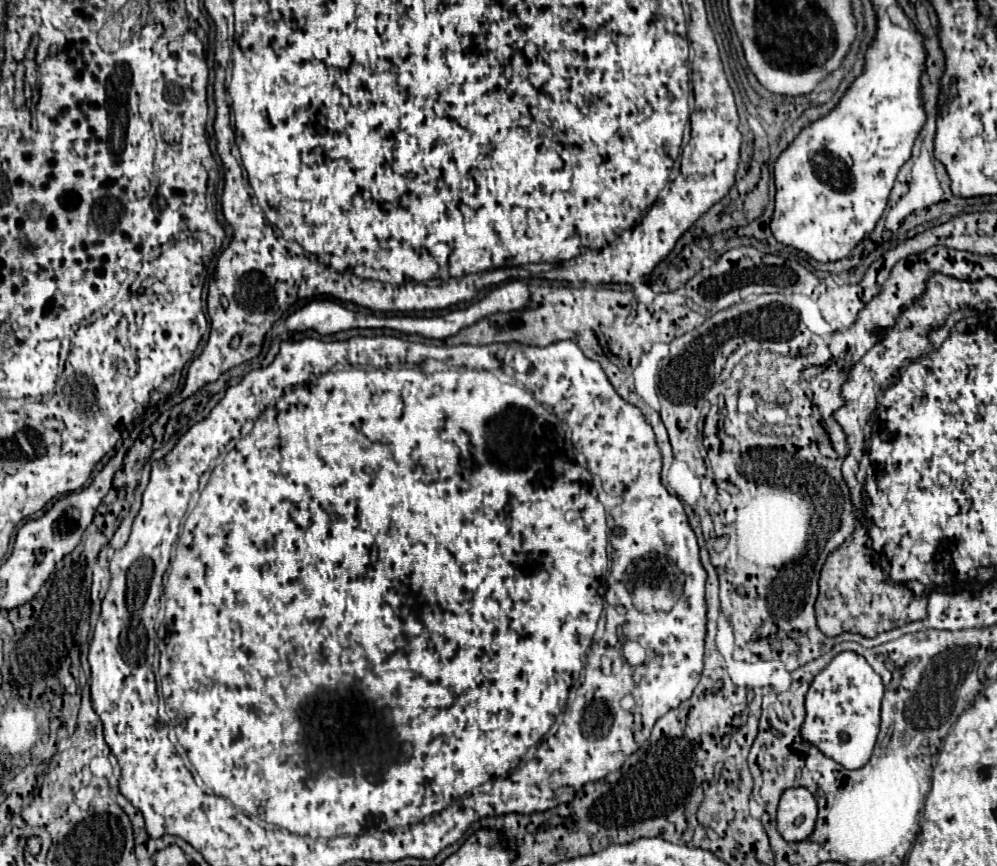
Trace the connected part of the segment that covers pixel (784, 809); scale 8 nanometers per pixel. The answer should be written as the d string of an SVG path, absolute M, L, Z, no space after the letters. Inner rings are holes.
M788 788L778 804L778 832L786 842L802 842L812 834L816 814L816 800L806 788Z

